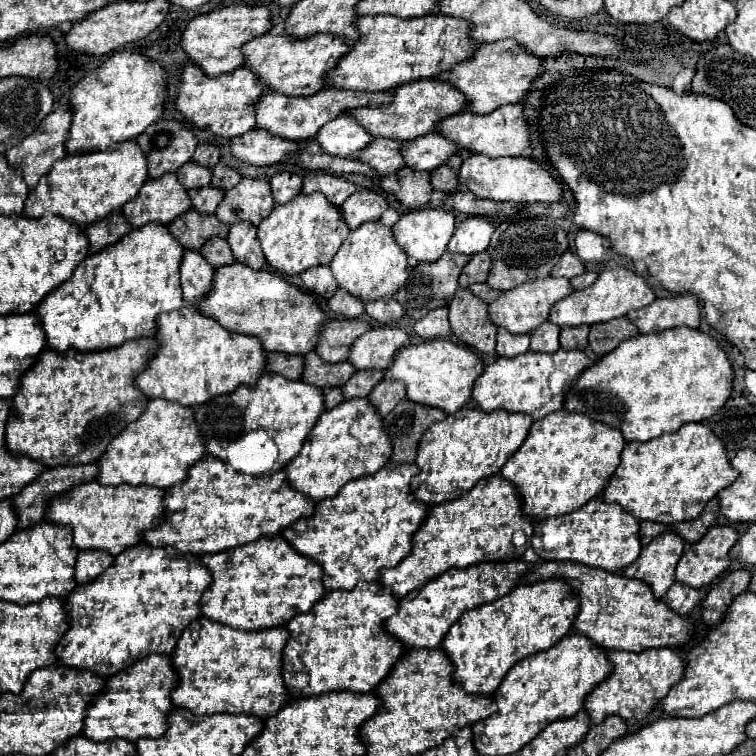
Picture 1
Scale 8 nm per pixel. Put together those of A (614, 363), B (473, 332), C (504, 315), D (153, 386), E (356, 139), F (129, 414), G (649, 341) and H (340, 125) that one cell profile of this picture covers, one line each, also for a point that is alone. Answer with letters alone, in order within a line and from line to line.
A G
B
C
D
E H
F

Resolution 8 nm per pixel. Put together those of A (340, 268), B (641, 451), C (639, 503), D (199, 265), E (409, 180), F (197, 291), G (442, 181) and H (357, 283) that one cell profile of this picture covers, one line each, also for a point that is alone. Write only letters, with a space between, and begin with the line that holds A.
A H
B C
D F
E
G

